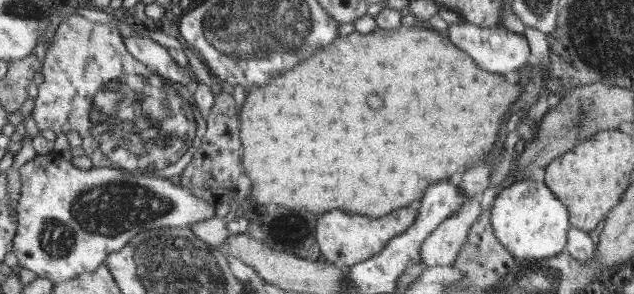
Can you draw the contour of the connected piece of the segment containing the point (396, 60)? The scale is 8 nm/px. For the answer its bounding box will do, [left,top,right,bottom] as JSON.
[239,25,524,218]

